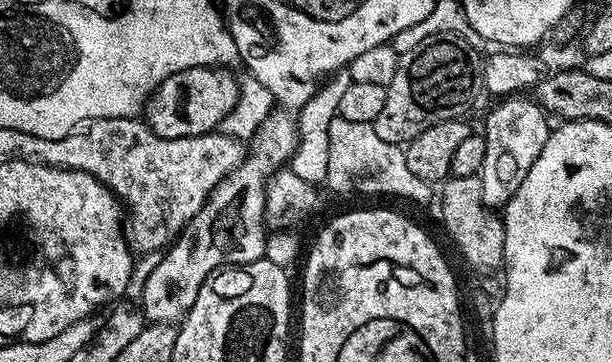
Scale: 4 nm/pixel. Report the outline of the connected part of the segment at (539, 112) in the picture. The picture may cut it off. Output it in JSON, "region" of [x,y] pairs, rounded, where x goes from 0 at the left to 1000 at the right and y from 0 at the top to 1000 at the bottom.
{"region":[[[824,268],[791,329],[788,370],[794,390],[794,436],[788,442],[784,497],[788,555],[801,577],[820,577],[846,533],[846,511],[859,500],[866,456],[879,445],[886,401],[892,401],[899,370],[897,320],[869,268]]]}

